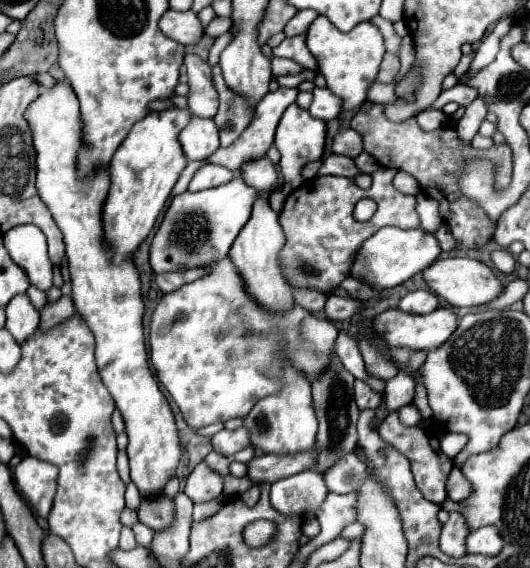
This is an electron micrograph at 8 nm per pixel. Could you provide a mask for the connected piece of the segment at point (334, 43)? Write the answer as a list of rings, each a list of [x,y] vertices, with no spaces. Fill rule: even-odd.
[[[318,16],[306,32],[306,44],[318,60],[318,68],[324,74],[328,88],[344,100],[344,110],[360,106],[376,80],[378,66],[386,52],[380,30],[372,22],[360,22],[350,32],[340,32],[326,16]]]

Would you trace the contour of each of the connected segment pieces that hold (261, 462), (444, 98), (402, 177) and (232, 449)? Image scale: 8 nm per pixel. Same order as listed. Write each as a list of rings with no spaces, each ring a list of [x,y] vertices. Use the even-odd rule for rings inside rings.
[[[316,446],[308,448],[308,452],[298,452],[296,456],[268,456],[260,454],[248,462],[248,478],[254,482],[276,482],[280,478],[288,478],[296,472],[304,472],[316,466]]]
[[[458,83],[450,90],[443,90],[437,100],[429,106],[429,109],[442,109],[449,102],[456,102],[459,106],[468,106],[477,97],[475,89]]]
[[[396,172],[396,176],[394,176],[394,188],[398,192],[410,194],[410,196],[420,194],[420,184],[414,180],[414,176],[408,176],[406,172]]]
[[[242,426],[238,430],[220,430],[218,434],[212,436],[212,446],[224,456],[234,456],[238,450],[244,450],[250,446],[248,428]]]

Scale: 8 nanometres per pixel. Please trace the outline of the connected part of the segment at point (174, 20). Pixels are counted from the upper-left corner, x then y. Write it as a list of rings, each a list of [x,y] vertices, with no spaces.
[[[166,10],[164,16],[160,18],[160,30],[184,44],[184,46],[190,46],[190,44],[198,44],[200,38],[204,36],[204,26],[200,22],[200,18],[196,16],[196,12],[192,10],[186,10],[186,12],[176,12],[176,10]]]

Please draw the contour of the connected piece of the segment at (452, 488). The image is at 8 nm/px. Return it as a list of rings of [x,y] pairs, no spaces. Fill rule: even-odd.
[[[454,466],[452,472],[450,472],[450,476],[448,476],[448,480],[446,480],[446,496],[456,502],[456,500],[466,498],[468,492],[470,492],[470,486],[468,486],[466,478],[464,478],[462,472]]]

